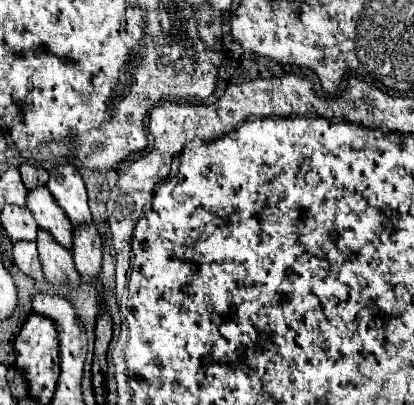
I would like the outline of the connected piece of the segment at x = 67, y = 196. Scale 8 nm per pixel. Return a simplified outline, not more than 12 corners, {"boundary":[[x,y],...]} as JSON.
{"boundary":[[73,164],[49,170],[47,188],[73,226],[91,222]]}

